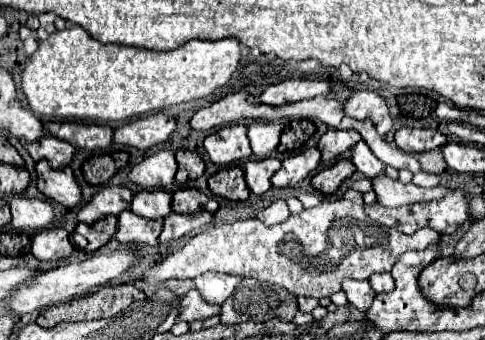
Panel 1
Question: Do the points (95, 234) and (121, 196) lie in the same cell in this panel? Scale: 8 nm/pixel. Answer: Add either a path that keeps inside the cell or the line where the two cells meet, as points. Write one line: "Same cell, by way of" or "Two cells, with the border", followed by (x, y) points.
Two cells, with the border (79, 222), (86, 223), (87, 225), (92, 225), (93, 223), (100, 221), (102, 218), (105, 218), (106, 216), (118, 216)

